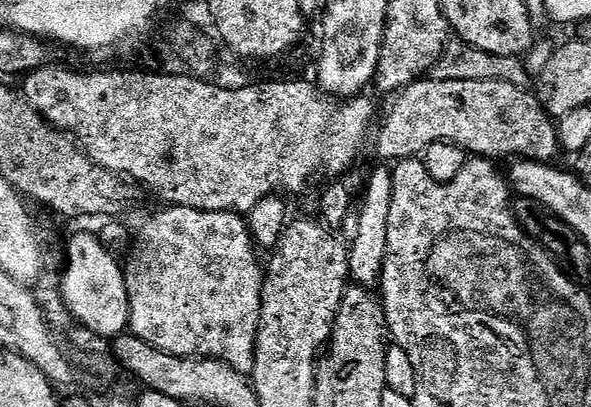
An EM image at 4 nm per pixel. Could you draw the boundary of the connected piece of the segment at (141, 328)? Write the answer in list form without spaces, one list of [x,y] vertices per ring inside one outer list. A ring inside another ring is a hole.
[[[166,206],[163,209],[163,212],[156,213],[139,230],[138,237],[136,235],[133,237],[132,247],[129,249],[129,252],[131,251],[130,257],[124,260],[126,285],[128,286],[128,306],[130,307],[129,331],[161,352],[167,352],[173,356],[192,356],[204,360],[219,360],[228,366],[232,366],[238,372],[253,373],[254,347],[256,346],[256,334],[258,333],[258,322],[262,309],[264,264],[263,261],[258,261],[260,252],[254,239],[250,237],[249,223],[236,212],[201,212],[195,208],[179,208],[177,206]]]

